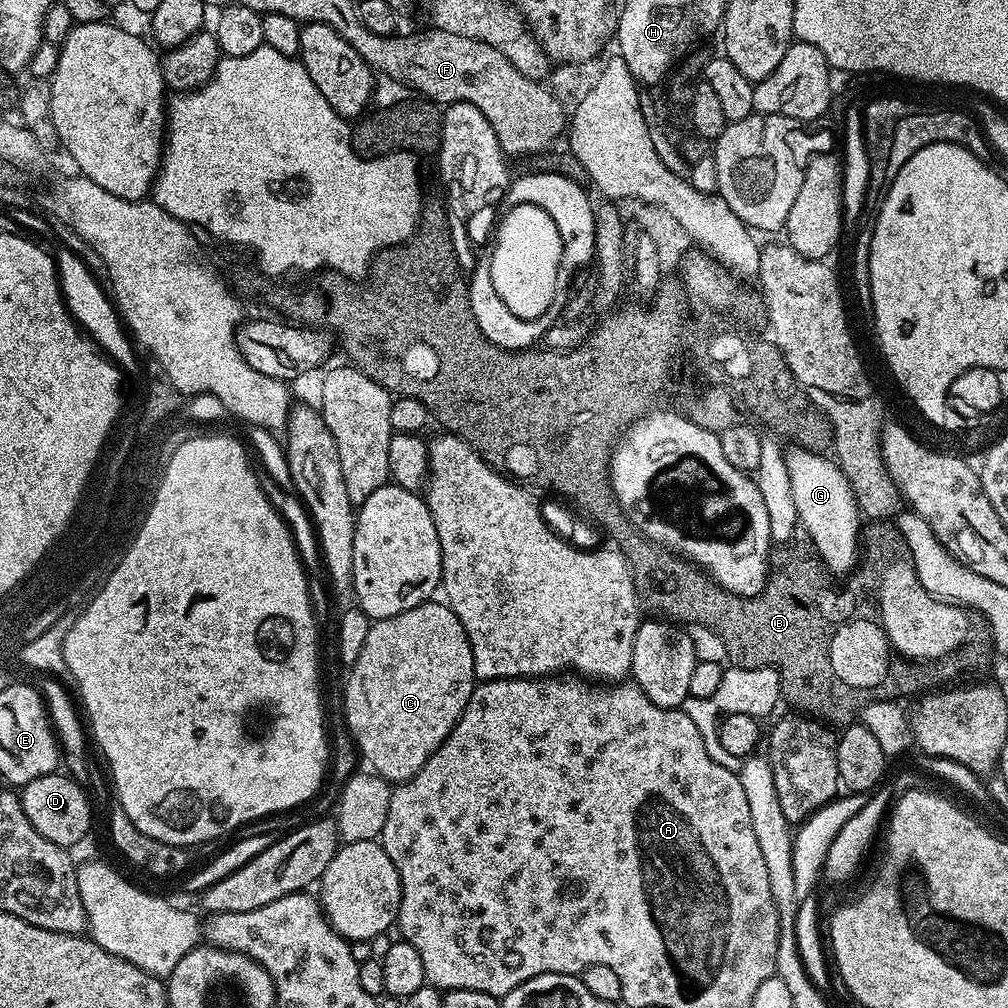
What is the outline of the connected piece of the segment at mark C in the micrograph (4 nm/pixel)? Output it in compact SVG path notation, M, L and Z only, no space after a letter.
M425 602L414 606L414 610L406 610L402 614L394 614L390 618L371 621L368 625L366 642L362 642L362 654L358 654L356 661L351 664L349 672L352 673L349 674L348 685L344 688L344 696L342 696L343 717L347 723L348 731L355 741L359 755L363 759L364 756L368 759L367 767L371 771L389 782L409 780L414 774L418 774L418 770L422 770L422 766L428 761L430 754L434 754L434 750L438 750L438 746L450 734L450 730L454 730L461 714L466 710L466 702L470 702L470 694L475 690L478 683L476 671L474 670L474 654L470 650L466 630L462 630L462 622L458 622L454 610L448 607L447 603L436 603Z

